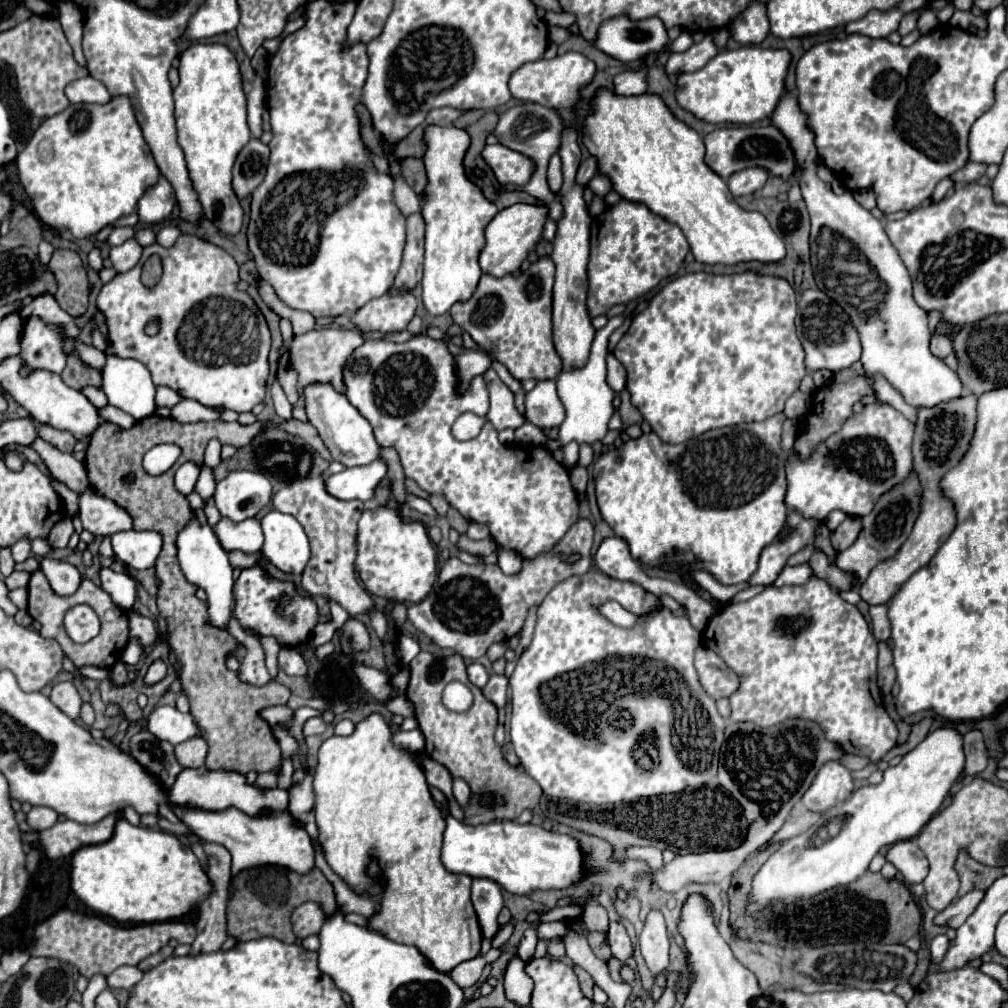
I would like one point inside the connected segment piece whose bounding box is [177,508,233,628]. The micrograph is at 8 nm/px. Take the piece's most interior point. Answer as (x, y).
(197, 545)

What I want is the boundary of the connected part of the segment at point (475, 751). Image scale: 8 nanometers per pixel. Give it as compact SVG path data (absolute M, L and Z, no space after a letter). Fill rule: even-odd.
M419 652L409 664L409 670L411 670L411 682L407 696L415 704L415 716L419 720L419 728L427 738L427 746L425 746L427 754L439 764L443 764L453 778L463 778L473 792L471 794L473 800L465 808L465 822L479 824L489 820L517 820L523 810L535 808L543 794L541 786L531 776L525 776L521 764L511 766L503 758L501 746L493 740L493 732L497 728L497 708L483 696L483 692L477 686L473 686L467 680L463 656L451 654L447 658L437 658L431 652ZM437 660L443 662L443 674L439 678L429 676L429 670ZM453 680L463 682L473 692L475 702L467 712L451 712L441 702L443 688ZM483 790L489 792L493 798L503 798L503 802L491 800L487 804L481 804Z

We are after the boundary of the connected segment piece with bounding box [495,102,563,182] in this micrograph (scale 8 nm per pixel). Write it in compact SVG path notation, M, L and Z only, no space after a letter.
M533 102L517 104L517 106L509 108L507 112L503 112L499 116L499 124L495 128L495 136L503 146L507 146L515 152L523 152L525 156L529 156L535 162L535 166L539 166L539 170L535 170L539 182L545 182L545 178L547 178L547 164L549 164L549 158L553 154L557 154L557 150L561 146L561 134L563 134L561 116L555 110L541 106L541 104L533 104Z

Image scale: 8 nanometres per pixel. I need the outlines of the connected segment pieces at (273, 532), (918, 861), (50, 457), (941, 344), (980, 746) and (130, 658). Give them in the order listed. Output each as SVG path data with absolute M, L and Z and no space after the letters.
M277 510L267 512L261 518L261 526L265 534L263 556L285 574L303 574L311 558L303 526L293 516Z
M901 840L901 842L893 844L887 850L885 858L903 874L907 884L923 882L923 878L927 876L927 870L929 870L927 858L915 840Z
M37 438L31 448L41 456L41 460L45 462L45 466L49 468L51 476L59 482L63 482L69 490L73 490L75 494L81 496L81 492L89 490L89 480L87 480L87 472L85 466L75 460L71 454L59 452L57 448L53 448L51 444L43 442L41 438Z
M935 334L931 338L931 352L937 356L937 358L945 358L953 352L953 346L951 346L951 338L945 336L945 334Z
M971 730L965 734L965 774L981 774L987 768L989 762L989 754L983 742L983 734L981 730Z
M131 638L129 640L129 646L125 648L125 654L123 654L123 662L125 664L137 664L137 660L139 660L139 656L141 656L141 644L137 642L137 638Z

